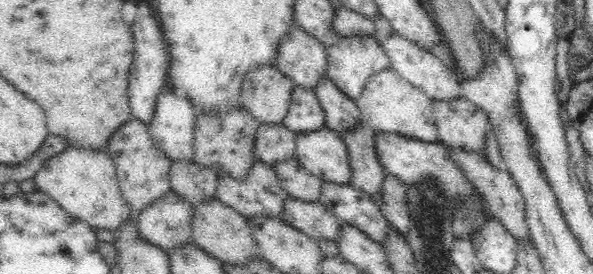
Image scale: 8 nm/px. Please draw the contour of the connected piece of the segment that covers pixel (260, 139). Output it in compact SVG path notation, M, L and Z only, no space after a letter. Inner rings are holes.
M261 124L257 128L254 141L254 156L259 162L263 162L272 168L276 163L296 157L296 135L289 131L283 124Z

